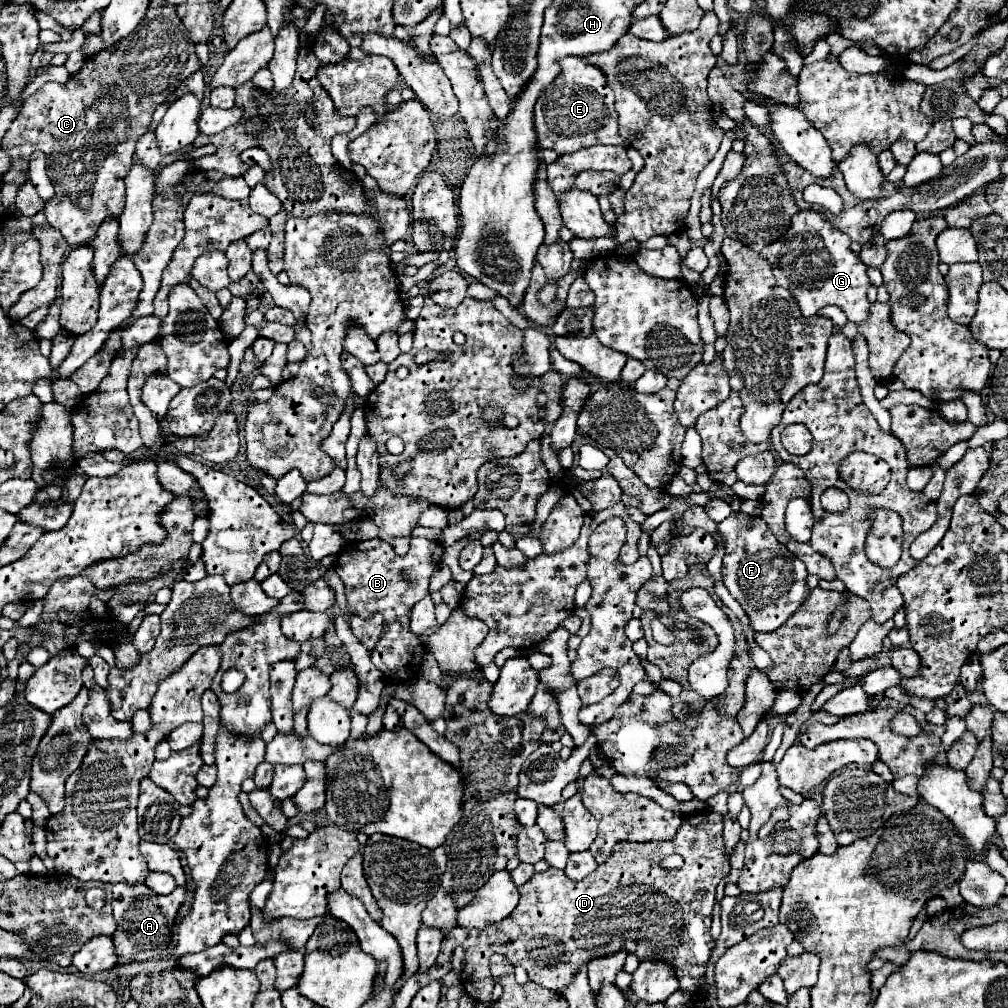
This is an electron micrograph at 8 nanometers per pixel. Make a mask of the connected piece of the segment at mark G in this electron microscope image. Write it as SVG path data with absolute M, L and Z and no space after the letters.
M812 210L794 214L788 232L774 244L768 244L760 254L770 262L778 286L792 292L806 318L816 316L818 310L828 304L840 306L850 322L862 322L868 316L870 302L866 290L870 288L870 282L866 266L850 250L850 238L834 228L824 214Z

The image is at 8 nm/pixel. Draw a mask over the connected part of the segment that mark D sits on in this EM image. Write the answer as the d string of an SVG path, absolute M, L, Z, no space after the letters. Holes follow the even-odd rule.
M712 810L704 812L684 816L675 838L668 842L616 844L608 862L580 882L572 882L556 868L534 874L520 886L520 904L508 918L482 932L472 930L468 934L462 945L465 964L460 974L466 993L478 1002L488 1002L494 988L489 958L494 953L506 956L513 966L524 966L532 982L562 992L574 974L574 968L566 962L568 948L578 938L594 938L594 952L602 948L608 950L606 954L626 950L640 960L656 958L672 964L680 988L698 994L714 948L710 924L716 886L730 872L730 862L722 852L722 816ZM670 854L682 855L684 866L674 870L660 868L658 862ZM534 950L538 950L538 960L530 958Z

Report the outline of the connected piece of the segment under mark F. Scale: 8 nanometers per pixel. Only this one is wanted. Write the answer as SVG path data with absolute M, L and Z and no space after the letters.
M734 512L726 520L720 522L722 528L722 538L726 542L724 548L724 566L722 566L722 580L730 594L740 602L744 612L750 618L750 626L756 632L772 632L778 626L782 626L798 608L800 604L808 598L808 584L806 584L806 566L802 560L798 560L784 544L776 540L776 536L764 526L764 520L760 516L748 516L744 512Z

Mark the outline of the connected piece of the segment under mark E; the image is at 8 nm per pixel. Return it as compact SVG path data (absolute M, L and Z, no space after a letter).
M568 56L560 60L560 74L552 80L550 86L546 86L534 106L534 128L536 136L542 148L552 148L558 154L574 152L580 148L588 148L594 144L626 144L618 134L618 114L614 110L614 92L606 84L606 78L602 70L596 70L596 66L586 64L582 58Z

